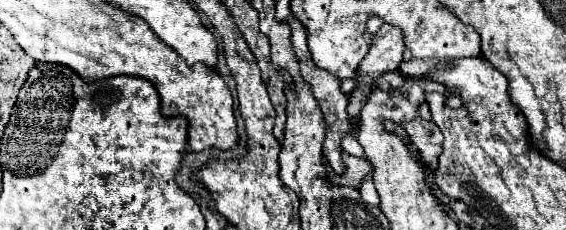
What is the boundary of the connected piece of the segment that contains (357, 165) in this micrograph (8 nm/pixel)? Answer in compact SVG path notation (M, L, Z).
M343 154L343 162L345 162L345 174L341 174L341 176L337 176L333 172L333 168L325 162L327 172L329 172L329 182L359 188L361 180L371 172L371 164L367 160L363 160L363 158L355 158L355 156L349 156L349 154Z

